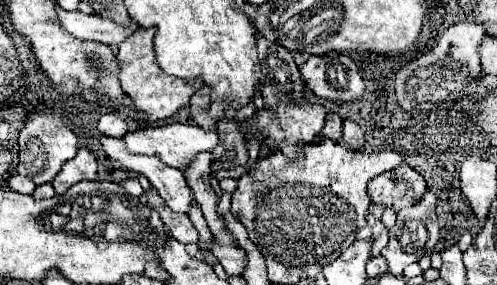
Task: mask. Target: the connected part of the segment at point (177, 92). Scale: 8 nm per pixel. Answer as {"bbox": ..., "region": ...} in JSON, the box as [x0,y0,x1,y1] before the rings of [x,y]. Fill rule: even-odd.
{"bbox":[118,29,196,121],"region":[[[138,29],[134,35],[130,35],[126,41],[122,41],[118,51],[118,63],[120,63],[120,85],[126,95],[132,97],[134,107],[142,113],[146,121],[162,121],[176,113],[180,107],[186,107],[190,103],[190,97],[196,91],[196,83],[186,83],[178,77],[166,75],[154,55],[154,29]]]}

